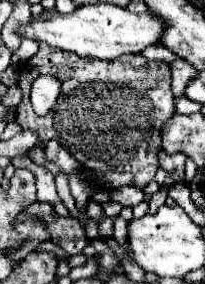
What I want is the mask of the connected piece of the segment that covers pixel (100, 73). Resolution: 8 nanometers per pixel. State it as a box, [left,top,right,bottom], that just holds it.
[16,45,176,187]

